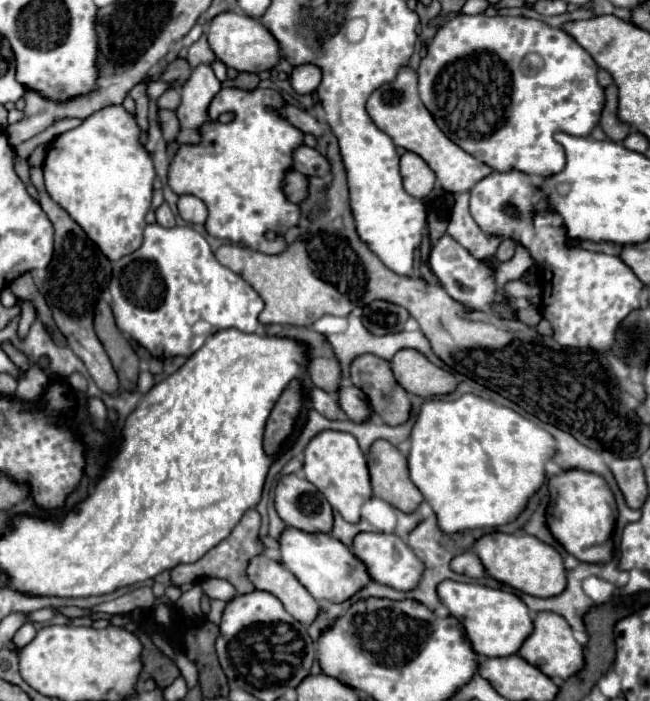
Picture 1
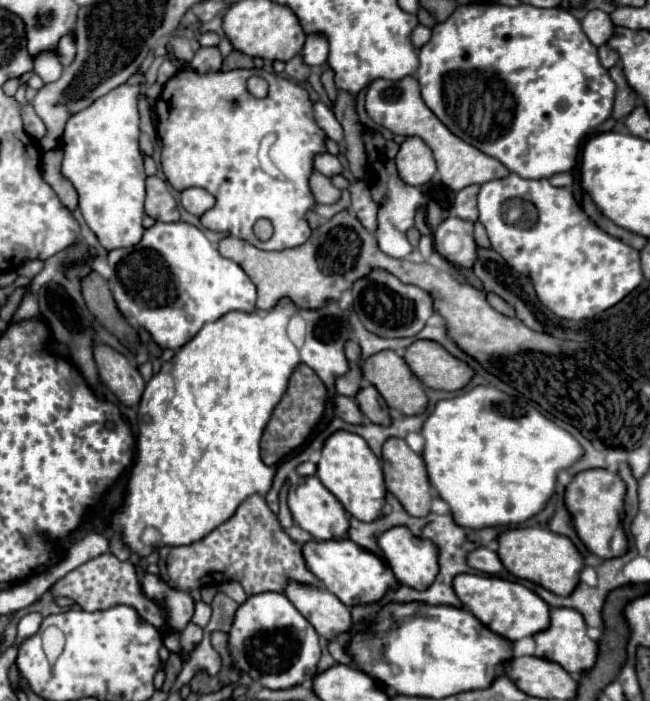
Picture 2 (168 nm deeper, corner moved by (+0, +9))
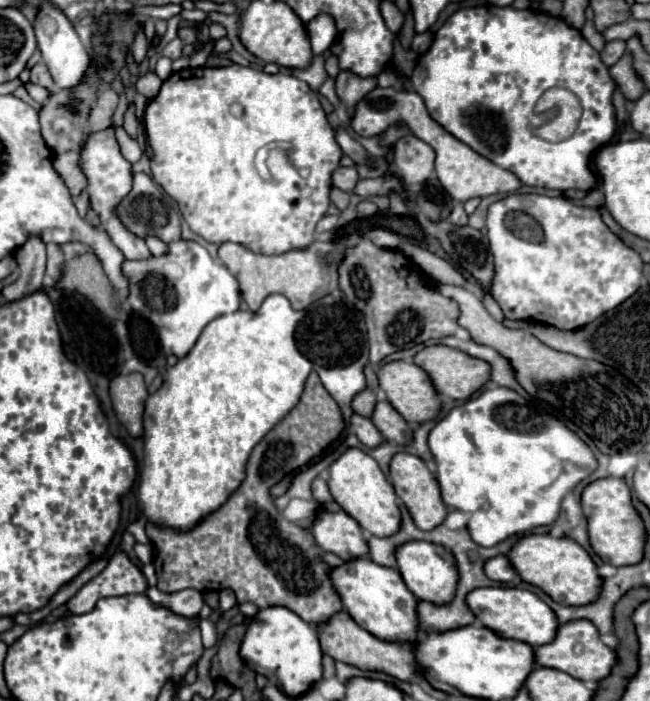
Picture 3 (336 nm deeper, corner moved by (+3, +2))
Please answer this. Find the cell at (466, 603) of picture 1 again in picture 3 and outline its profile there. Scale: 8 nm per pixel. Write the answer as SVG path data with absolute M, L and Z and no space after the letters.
M506 587L474 589L468 595L468 605L484 627L496 631L500 637L524 641L532 647L550 643L558 629L556 613L540 597L536 597L532 591L526 589L506 589Z

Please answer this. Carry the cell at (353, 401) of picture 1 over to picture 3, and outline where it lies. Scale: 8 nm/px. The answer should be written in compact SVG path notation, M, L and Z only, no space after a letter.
M380 401L376 405L372 421L388 441L394 441L398 445L412 443L412 427L402 419L402 415L388 401Z

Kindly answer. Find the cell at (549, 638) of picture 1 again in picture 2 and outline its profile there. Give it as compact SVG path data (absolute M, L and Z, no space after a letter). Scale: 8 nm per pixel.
M553 608L549 628L545 628L545 630L541 630L533 636L535 644L537 644L535 656L557 662L561 668L565 668L571 674L591 670L593 664L595 664L595 658L597 658L597 642L593 642L585 634L585 630L587 630L585 620L577 610L573 610L573 608Z

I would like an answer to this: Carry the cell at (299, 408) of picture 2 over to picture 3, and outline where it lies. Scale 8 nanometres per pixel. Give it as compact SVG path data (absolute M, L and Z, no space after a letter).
M310 373L300 403L298 403L276 427L252 449L252 455L250 455L250 459L248 459L248 463L246 463L246 479L244 479L244 481L240 483L240 487L220 505L220 509L216 509L216 511L208 513L206 517L202 517L202 521L198 521L198 523L196 523L192 529L188 529L188 531L176 531L176 529L170 529L170 527L160 527L160 525L156 525L156 523L148 523L148 525L146 525L146 535L150 537L150 541L152 541L154 547L156 547L156 557L154 557L154 567L156 567L156 577L158 577L158 585L156 585L156 587L158 587L162 593L176 593L176 591L182 591L182 589L188 589L188 587L198 589L198 591L222 591L222 589L232 589L232 591L236 593L236 597L238 597L238 603L252 601L252 603L256 603L260 609L266 609L266 607L272 607L272 605L282 605L282 607L294 611L296 615L300 615L304 621L308 621L308 623L312 623L312 625L322 625L322 623L326 623L334 613L344 611L342 599L338 597L338 593L336 593L336 589L334 589L334 585L332 585L332 581L330 581L328 565L322 561L322 553L324 553L324 551L316 545L316 541L314 541L310 529L302 529L300 525L296 525L296 523L288 521L286 517L282 517L282 513L280 513L280 511L276 509L276 505L274 505L274 497L270 495L270 489L272 489L278 481L282 481L286 475L294 473L294 471L300 469L302 465L306 465L306 463L310 463L312 459L316 459L326 447L330 447L330 445L342 435L342 431L344 431L346 425L344 425L344 417L342 417L342 413L340 413L336 401L334 401L334 399L328 395L328 391L322 387L318 375L316 375L316 373Z

